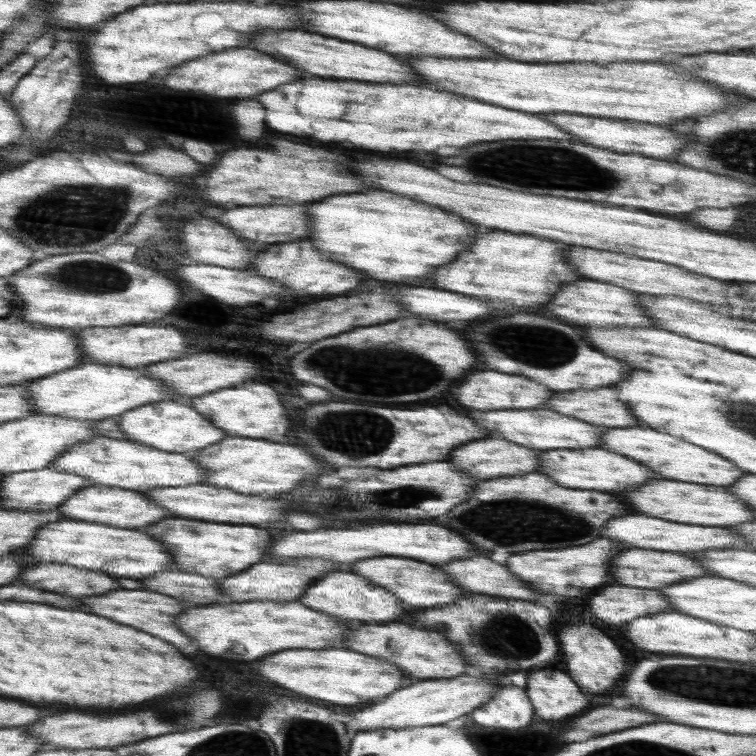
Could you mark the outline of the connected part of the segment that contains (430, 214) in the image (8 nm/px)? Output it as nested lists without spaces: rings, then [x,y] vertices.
[[[384,190],[324,198],[312,204],[310,216],[314,220],[310,240],[324,256],[364,270],[378,280],[428,276],[436,266],[448,264],[464,252],[478,234],[476,224],[452,212]]]

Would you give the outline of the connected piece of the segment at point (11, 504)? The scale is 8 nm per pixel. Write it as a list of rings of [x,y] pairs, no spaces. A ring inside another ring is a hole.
[[[44,468],[44,470],[36,470],[36,472],[18,472],[4,480],[4,488],[2,488],[4,508],[8,508],[8,510],[14,510],[14,508],[54,510],[58,504],[66,502],[72,494],[76,494],[80,488],[86,488],[86,486],[92,486],[92,480],[78,476],[78,474],[56,472],[54,468]]]

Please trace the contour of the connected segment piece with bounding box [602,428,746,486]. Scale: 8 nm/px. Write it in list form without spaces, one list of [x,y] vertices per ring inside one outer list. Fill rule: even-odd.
[[[610,428],[608,436],[604,438],[602,448],[620,452],[624,456],[632,456],[640,462],[650,462],[648,466],[662,474],[664,478],[674,478],[682,482],[696,482],[696,484],[720,484],[728,486],[736,480],[740,480],[746,472],[736,468],[728,458],[710,452],[706,448],[700,448],[696,444],[690,444],[682,438],[674,438],[670,434],[658,432],[654,428]]]

